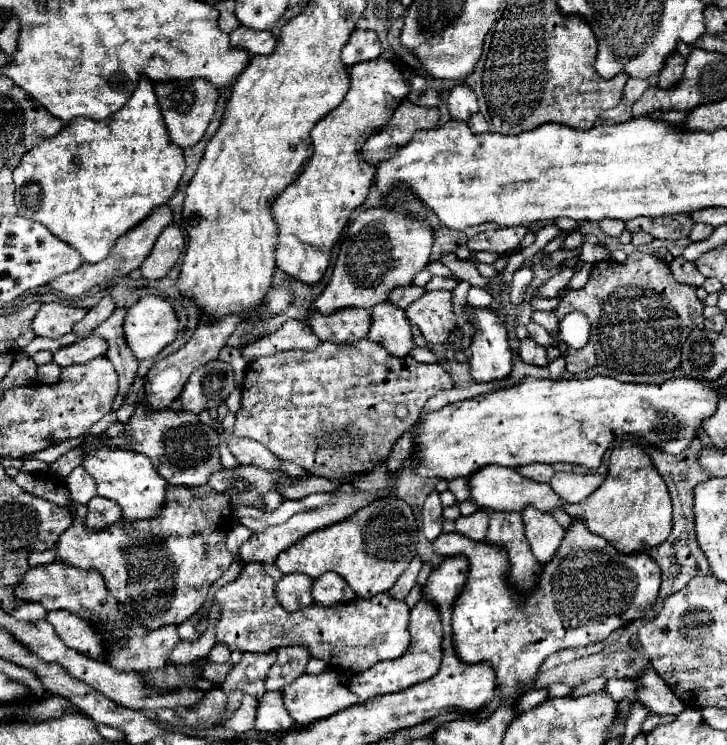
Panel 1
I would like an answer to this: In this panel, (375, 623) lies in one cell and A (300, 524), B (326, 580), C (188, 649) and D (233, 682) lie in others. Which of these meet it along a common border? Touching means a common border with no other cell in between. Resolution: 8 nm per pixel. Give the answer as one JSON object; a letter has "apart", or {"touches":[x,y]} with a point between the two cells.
{"A":{"touches":[254,562]},"B":{"touches":[334,604]},"C":{"touches":[217,621]},"D":{"touches":[259,652]}}

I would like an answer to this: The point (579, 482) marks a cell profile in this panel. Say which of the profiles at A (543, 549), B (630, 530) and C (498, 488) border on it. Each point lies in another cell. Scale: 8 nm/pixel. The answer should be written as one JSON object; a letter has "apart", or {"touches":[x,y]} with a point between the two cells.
{"A":"apart","B":{"touches":[592,492]},"C":{"touches":[556,492]}}

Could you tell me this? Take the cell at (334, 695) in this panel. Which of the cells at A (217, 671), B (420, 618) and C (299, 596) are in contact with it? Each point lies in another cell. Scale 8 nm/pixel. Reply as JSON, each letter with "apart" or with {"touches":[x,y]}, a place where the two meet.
{"A":"apart","B":{"touches":[352,693]},"C":"apart"}

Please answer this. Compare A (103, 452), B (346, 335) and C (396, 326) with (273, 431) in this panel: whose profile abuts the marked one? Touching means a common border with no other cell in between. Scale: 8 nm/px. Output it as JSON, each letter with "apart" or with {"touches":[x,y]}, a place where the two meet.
{"A":"apart","B":{"touches":[343,343]},"C":{"touches":[386,350]}}

